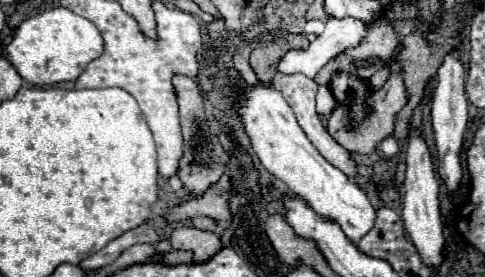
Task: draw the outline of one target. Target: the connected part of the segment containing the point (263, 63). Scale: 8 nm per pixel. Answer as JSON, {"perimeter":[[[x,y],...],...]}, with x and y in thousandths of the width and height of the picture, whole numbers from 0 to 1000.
{"perimeter":[[[573,112],[573,137],[563,141],[563,159],[551,170],[530,170],[515,195],[515,238],[524,245],[532,289],[548,310],[561,303],[561,282],[569,274],[573,209],[590,195],[590,181],[627,181],[639,152],[631,130],[588,130]]]}

